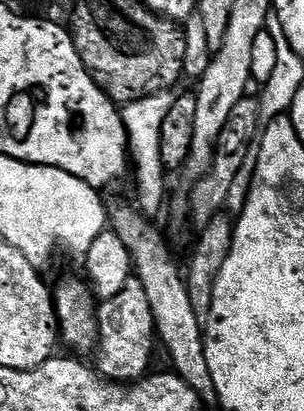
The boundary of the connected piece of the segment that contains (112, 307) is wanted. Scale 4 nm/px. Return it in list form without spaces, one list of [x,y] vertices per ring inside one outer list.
[[[132,276],[117,292],[117,296],[106,299],[98,307],[99,311],[99,363],[97,369],[104,378],[113,382],[130,384],[142,379],[152,369],[151,353],[157,348],[157,329],[153,308],[141,280]]]

